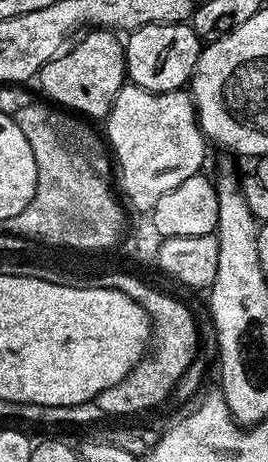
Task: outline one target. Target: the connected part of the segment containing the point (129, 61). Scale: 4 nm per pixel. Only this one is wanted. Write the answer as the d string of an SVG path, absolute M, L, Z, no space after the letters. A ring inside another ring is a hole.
M191 23L147 24L129 31L127 36L124 61L128 67L126 76L131 83L151 92L179 92L191 81L202 47L202 41L194 34Z

